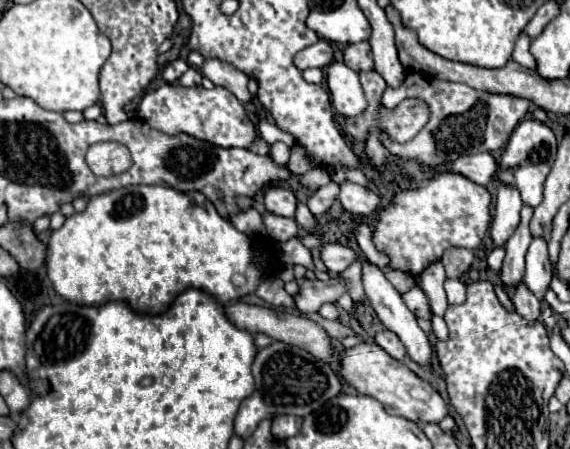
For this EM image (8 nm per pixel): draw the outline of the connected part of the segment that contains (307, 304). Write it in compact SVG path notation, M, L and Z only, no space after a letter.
M332 277L330 281L308 281L308 279L300 279L298 283L298 293L292 295L298 311L302 313L314 313L320 309L322 303L328 301L336 301L342 293L346 291L344 283L336 277Z

